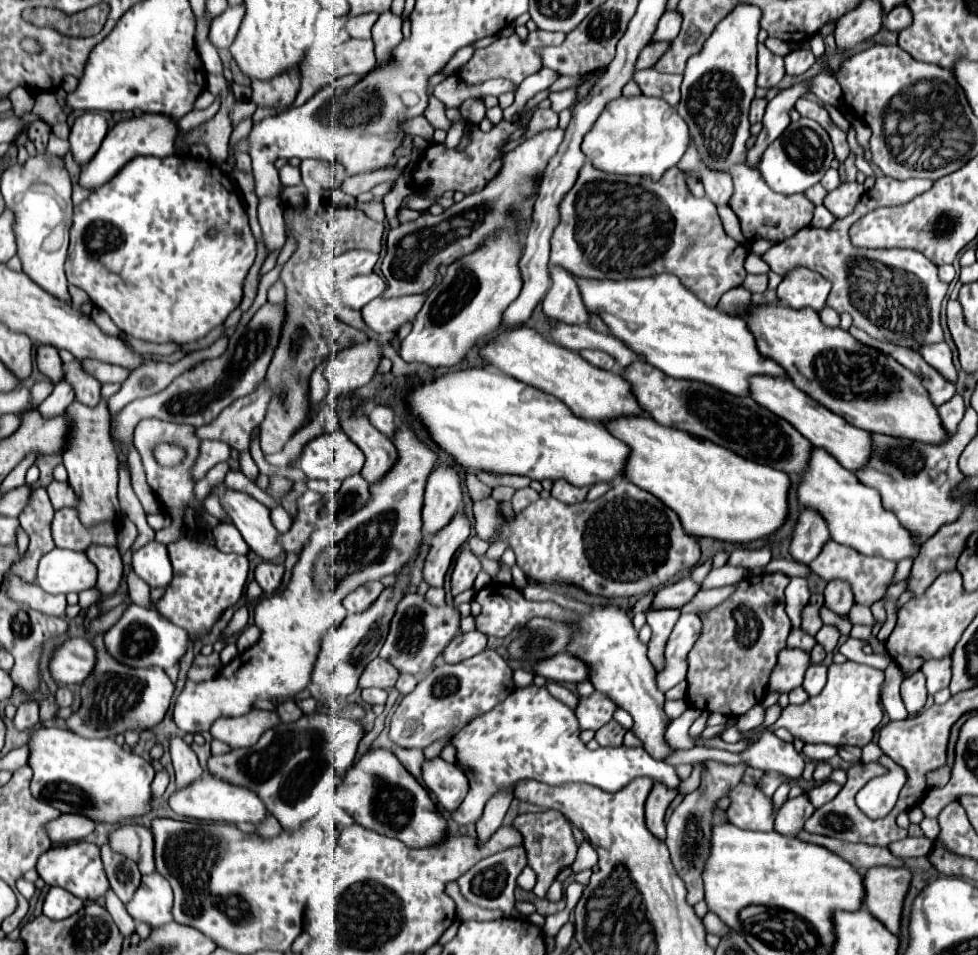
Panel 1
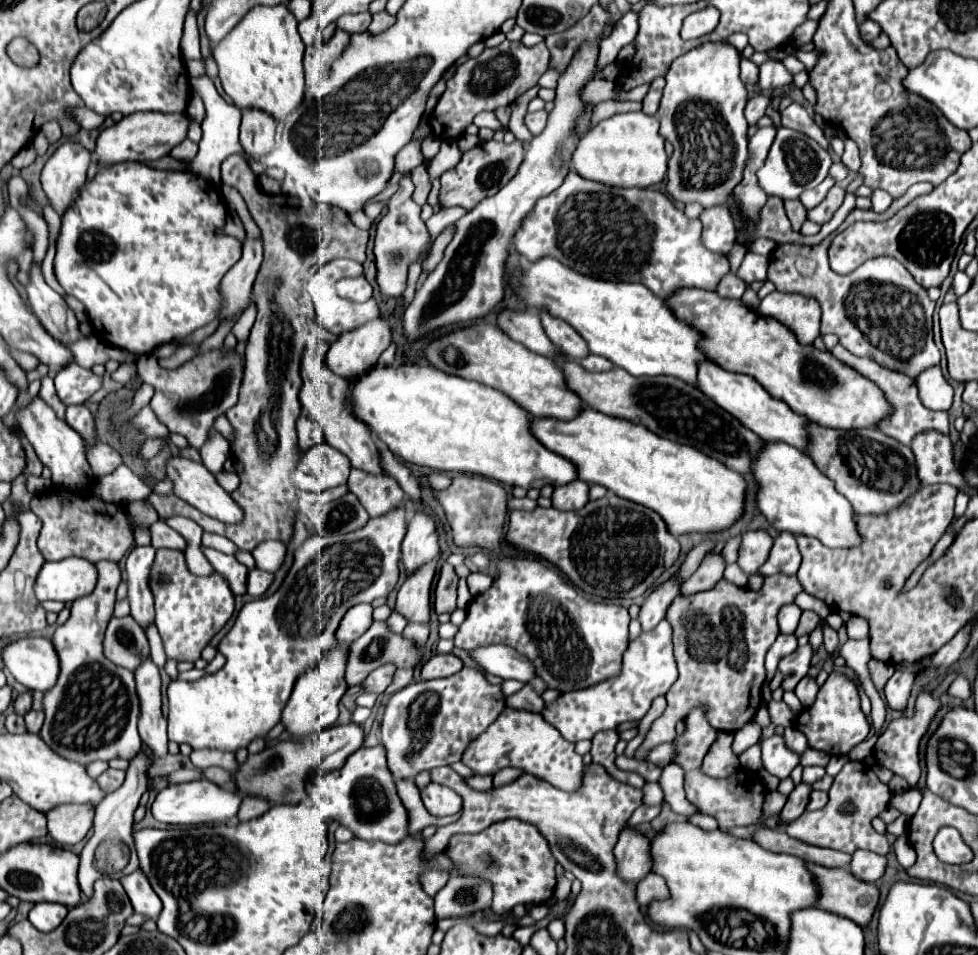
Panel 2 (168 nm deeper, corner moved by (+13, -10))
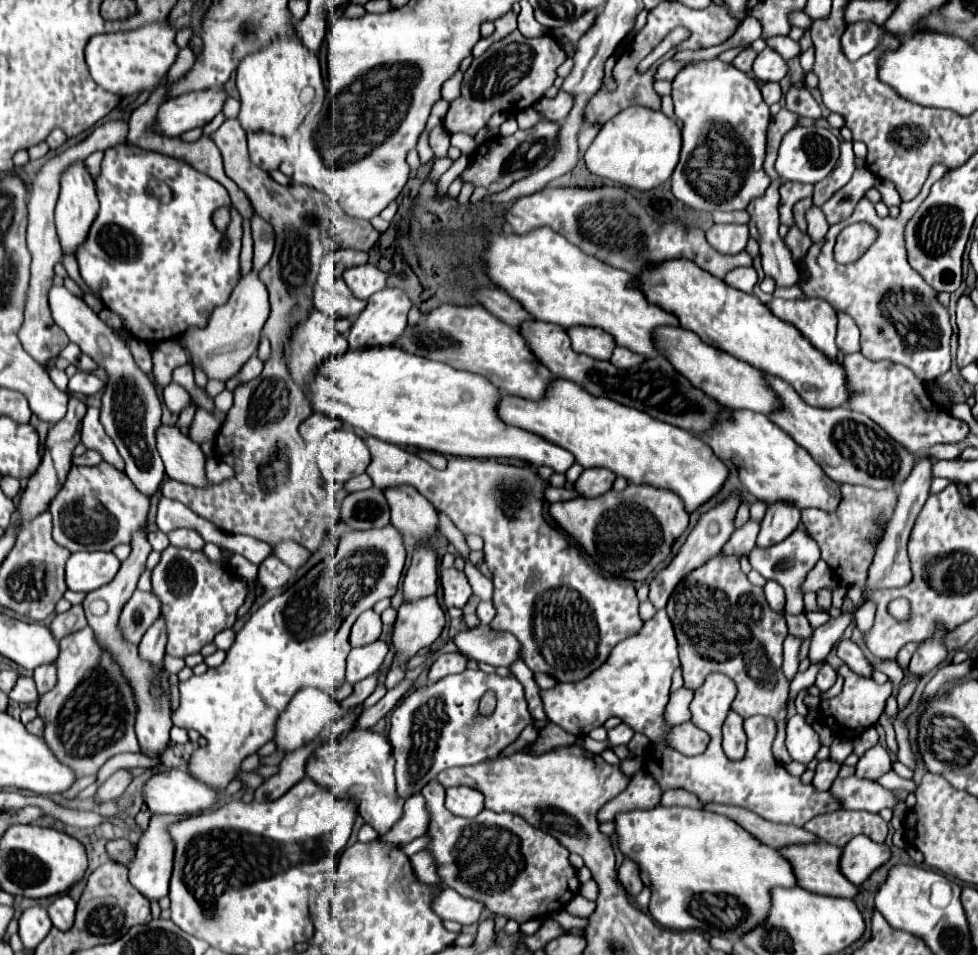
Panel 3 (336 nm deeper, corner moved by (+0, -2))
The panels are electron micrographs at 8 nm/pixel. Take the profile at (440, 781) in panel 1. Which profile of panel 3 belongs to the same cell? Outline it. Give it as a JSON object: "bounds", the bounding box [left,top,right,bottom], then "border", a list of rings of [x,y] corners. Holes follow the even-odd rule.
{"bounds":[445,787,483,817],"border":[[[449,787],[445,807],[457,817],[475,817],[483,811],[483,795],[471,787]]]}

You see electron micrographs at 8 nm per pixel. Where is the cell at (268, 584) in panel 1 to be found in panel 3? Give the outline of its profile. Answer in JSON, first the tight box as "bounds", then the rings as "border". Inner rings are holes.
{"bounds":[257,555,293,589],"border":[[[269,555],[259,565],[257,581],[267,589],[277,589],[277,587],[283,587],[291,579],[291,575],[293,575],[291,569],[281,559],[277,559],[275,555]]]}

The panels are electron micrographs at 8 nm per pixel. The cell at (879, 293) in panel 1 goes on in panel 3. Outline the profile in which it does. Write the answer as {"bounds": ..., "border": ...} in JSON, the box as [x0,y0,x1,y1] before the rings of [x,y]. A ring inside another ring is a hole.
{"bounds":[799,165,951,381],"border":[[[935,165],[929,171],[929,177],[921,189],[921,193],[907,203],[901,203],[901,213],[897,219],[885,217],[881,219],[875,213],[873,203],[863,197],[855,207],[853,215],[833,227],[821,243],[811,245],[805,265],[809,271],[807,281],[801,279],[799,287],[807,297],[821,297],[829,301],[835,309],[847,311],[857,327],[861,329],[861,353],[873,361],[893,361],[899,365],[909,367],[921,381],[935,381],[939,375],[949,371],[951,353],[949,353],[949,339],[951,339],[951,325],[947,309],[937,301],[937,293],[929,287],[921,275],[909,265],[905,253],[905,223],[911,215],[919,209],[919,205],[927,199],[929,189],[935,181],[939,181],[947,173],[945,165]],[[851,223],[871,223],[877,231],[877,239],[873,245],[857,259],[855,263],[841,265],[833,259],[835,235],[841,233],[843,227]]]}

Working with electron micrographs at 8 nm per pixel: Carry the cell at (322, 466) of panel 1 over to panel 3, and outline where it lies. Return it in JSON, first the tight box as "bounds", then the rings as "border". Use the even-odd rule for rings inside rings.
{"bounds":[317,429,371,483],"border":[[[333,429],[317,451],[317,465],[323,479],[333,483],[345,483],[351,477],[365,473],[369,463],[371,453],[363,437],[353,429]]]}

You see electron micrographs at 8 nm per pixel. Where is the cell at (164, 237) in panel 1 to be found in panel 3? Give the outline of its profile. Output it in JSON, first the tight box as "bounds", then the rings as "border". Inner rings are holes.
{"bounds":[77,145,243,343],"border":[[[135,145],[105,149],[101,175],[95,187],[101,209],[91,225],[87,243],[77,251],[77,263],[85,285],[99,291],[103,305],[119,313],[125,321],[125,329],[141,341],[159,343],[185,333],[191,325],[203,327],[211,311],[229,299],[239,281],[243,219],[233,209],[227,189],[181,159],[145,151]],[[219,207],[229,207],[231,213],[225,231],[213,225],[213,213]],[[223,239],[229,239],[227,249],[221,247]]]}

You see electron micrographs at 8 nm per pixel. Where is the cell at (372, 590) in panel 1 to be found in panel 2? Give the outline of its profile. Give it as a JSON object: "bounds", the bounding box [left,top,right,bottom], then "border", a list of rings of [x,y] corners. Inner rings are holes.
{"bounds":[336,603,372,641],"border":[[[360,603],[356,607],[350,607],[346,615],[340,621],[340,627],[336,631],[338,641],[356,641],[372,623],[372,605],[370,603]]]}

